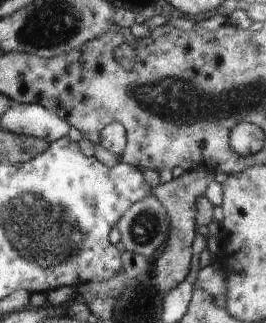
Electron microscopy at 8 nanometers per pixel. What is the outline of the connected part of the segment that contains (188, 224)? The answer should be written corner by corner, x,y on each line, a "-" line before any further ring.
196,167
189,171
183,172
181,176
172,178
165,184
151,187
151,193
159,199
161,205
165,207
167,217
169,217
169,237
163,246
163,255
159,257
159,261
155,263
155,275
157,279
157,287
161,291
170,291
179,283
186,279
191,267
192,244
195,239
196,223
195,223
195,201
199,195
204,195
207,187
214,180
214,173
204,167

